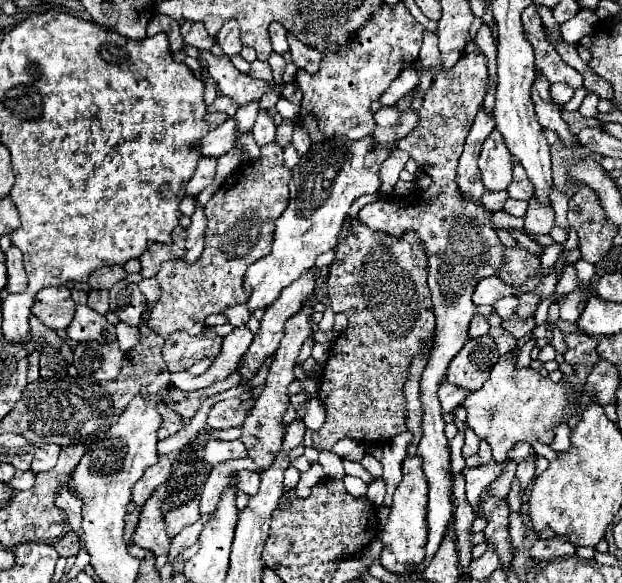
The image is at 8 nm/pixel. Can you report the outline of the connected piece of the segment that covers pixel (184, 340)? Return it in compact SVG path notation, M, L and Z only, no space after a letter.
M174 332L166 338L162 346L162 356L168 370L188 370L194 362L210 356L216 358L222 348L222 338L214 332L202 332L198 336L188 336L186 332Z

